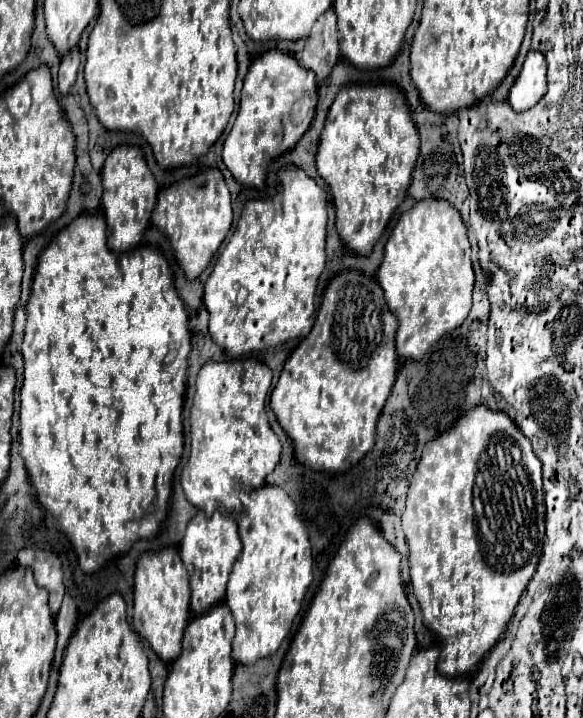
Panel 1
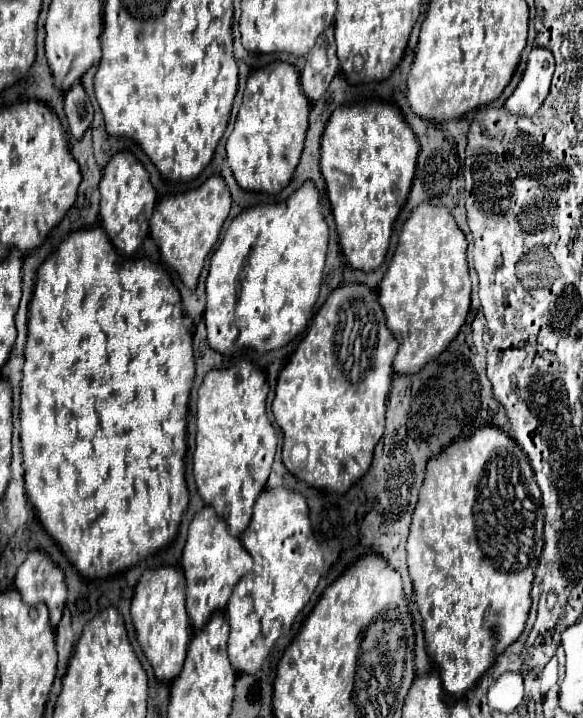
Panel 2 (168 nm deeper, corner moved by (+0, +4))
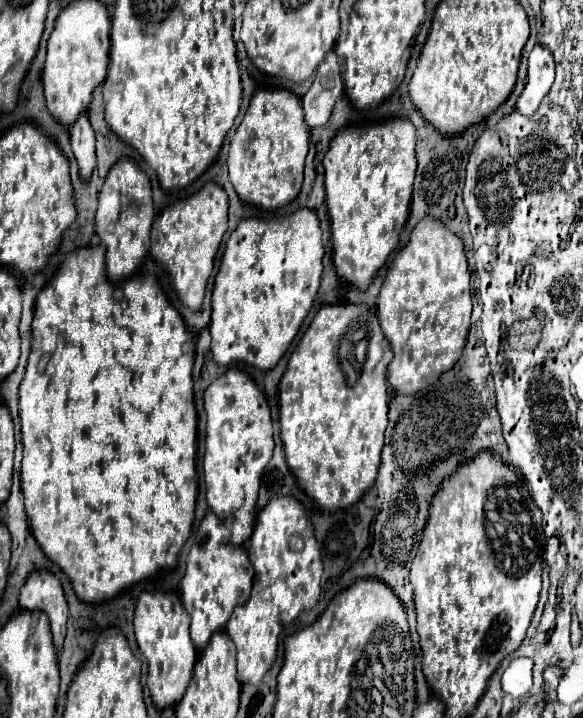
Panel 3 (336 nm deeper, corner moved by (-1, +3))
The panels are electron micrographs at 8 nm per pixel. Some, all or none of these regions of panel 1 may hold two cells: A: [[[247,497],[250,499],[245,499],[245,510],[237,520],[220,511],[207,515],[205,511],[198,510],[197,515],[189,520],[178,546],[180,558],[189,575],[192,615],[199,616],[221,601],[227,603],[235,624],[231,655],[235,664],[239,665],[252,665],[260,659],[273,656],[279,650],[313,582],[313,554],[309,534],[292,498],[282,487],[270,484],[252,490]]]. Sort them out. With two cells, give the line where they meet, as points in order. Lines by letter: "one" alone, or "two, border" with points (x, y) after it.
A: two, border (237, 520), (238, 536), (242, 548), (228, 575), (224, 600)

